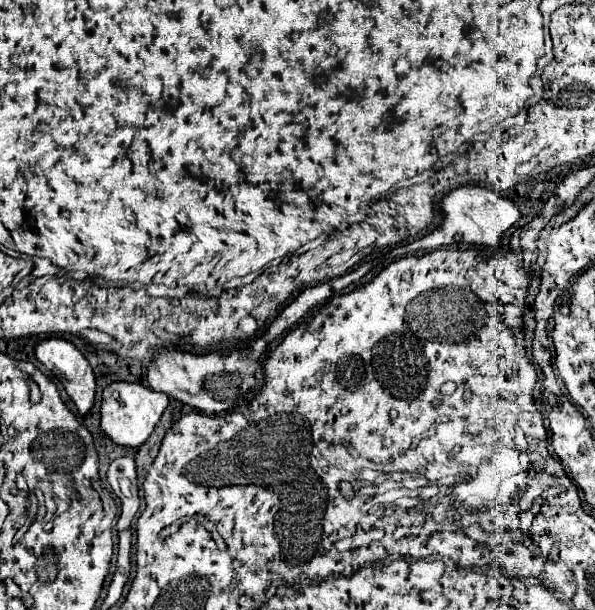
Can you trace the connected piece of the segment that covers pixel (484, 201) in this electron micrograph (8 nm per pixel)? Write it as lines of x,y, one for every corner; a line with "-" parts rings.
459,186
451,190
443,200
441,200
441,210
443,210
443,224
433,230
431,234
404,245
394,247
388,253
388,257
394,259
412,254
416,251
429,251
439,248
439,246
451,246
455,242
467,242
467,244
477,244
477,246
488,246
497,248
501,241
501,236
521,218
517,206
509,202
507,198
499,196
491,188
483,186

